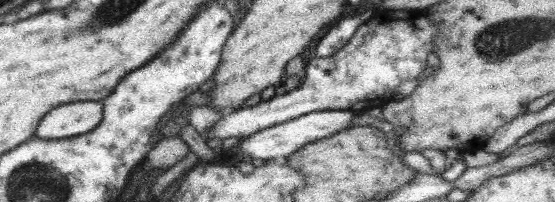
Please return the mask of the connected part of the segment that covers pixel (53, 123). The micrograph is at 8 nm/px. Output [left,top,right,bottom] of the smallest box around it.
[34,101,102,140]

